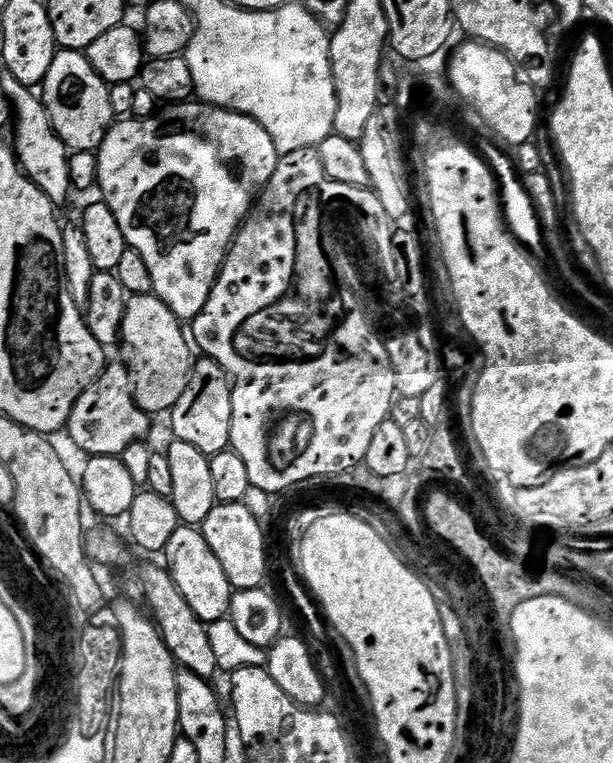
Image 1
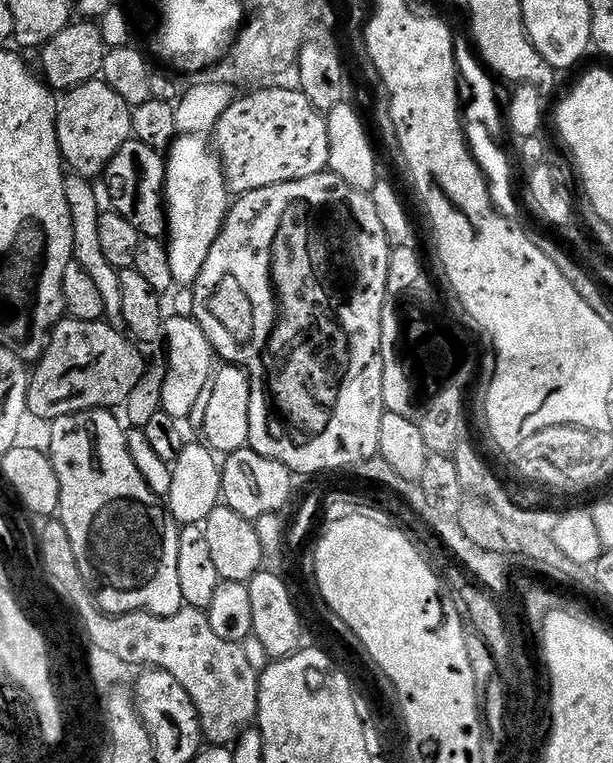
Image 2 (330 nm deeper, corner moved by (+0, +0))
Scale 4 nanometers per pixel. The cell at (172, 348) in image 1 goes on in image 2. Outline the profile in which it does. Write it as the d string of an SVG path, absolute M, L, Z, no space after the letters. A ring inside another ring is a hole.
M191 315L176 316L167 321L166 341L168 340L168 373L162 386L162 402L160 407L170 418L184 422L187 421L190 410L194 410L194 402L197 401L202 390L209 387L214 375L214 353L212 343L206 338L206 334L200 329L199 324Z

